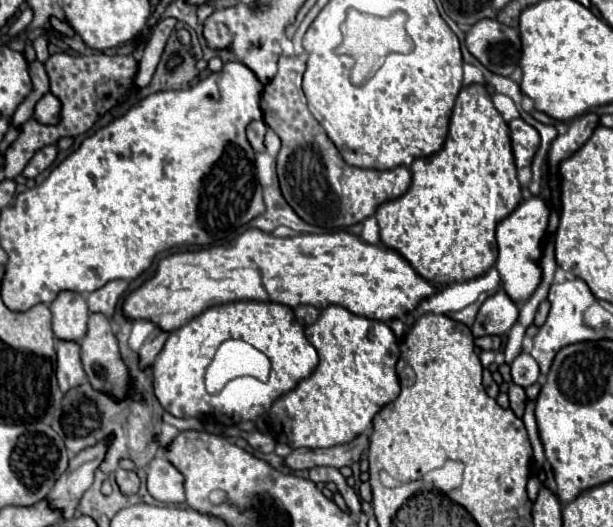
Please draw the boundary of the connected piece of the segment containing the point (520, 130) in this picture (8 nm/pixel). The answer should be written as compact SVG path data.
M512 119L508 123L510 127L510 139L512 139L512 153L516 167L528 167L532 163L532 157L540 145L540 135L534 127L524 123L522 119Z

